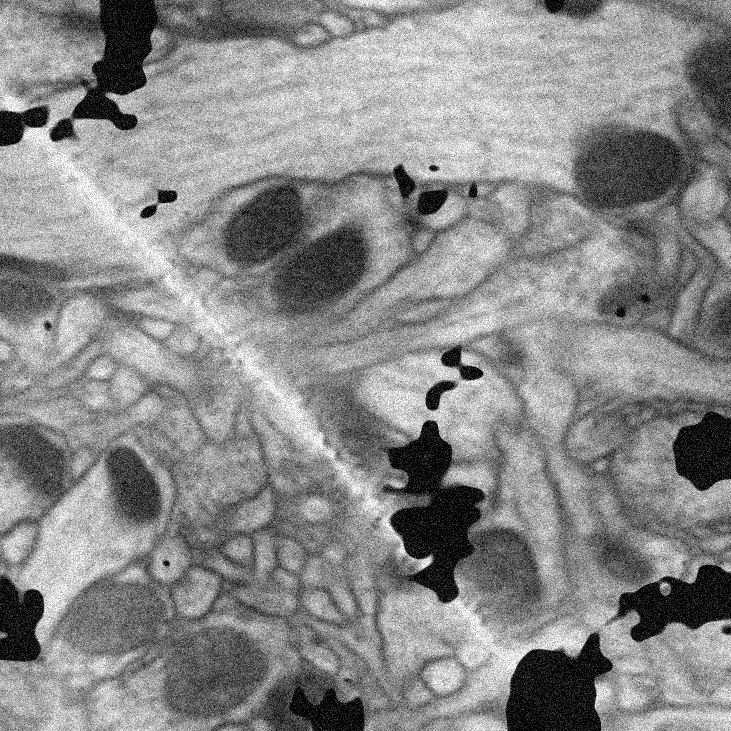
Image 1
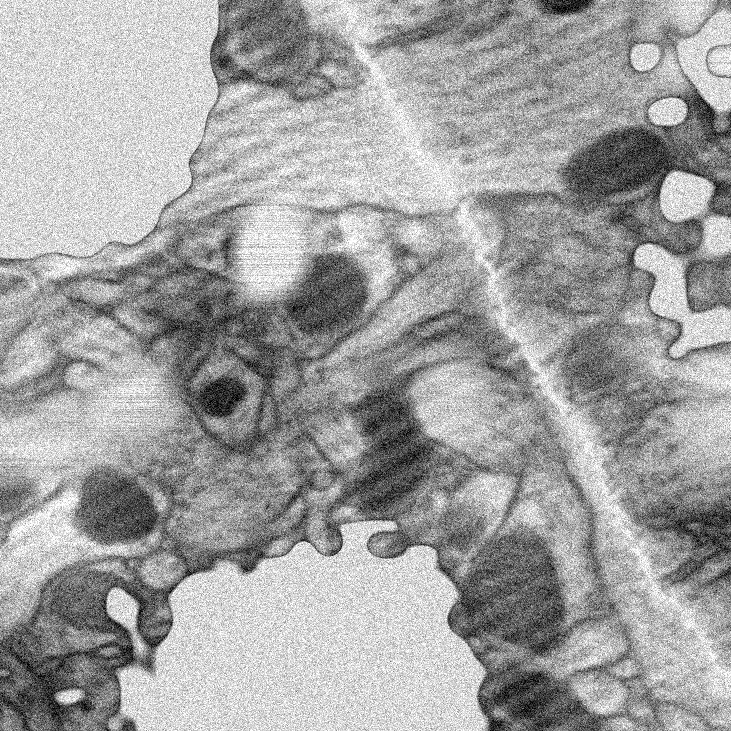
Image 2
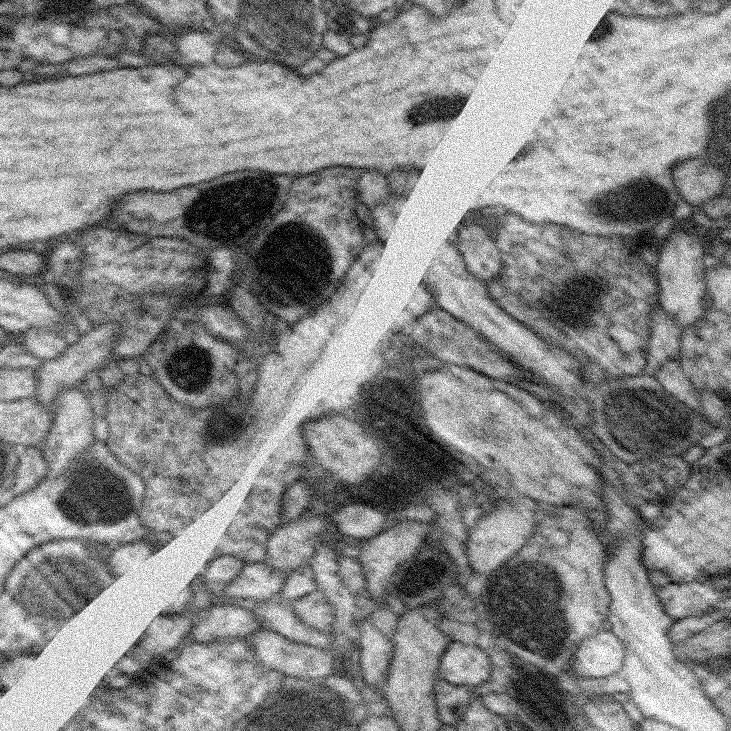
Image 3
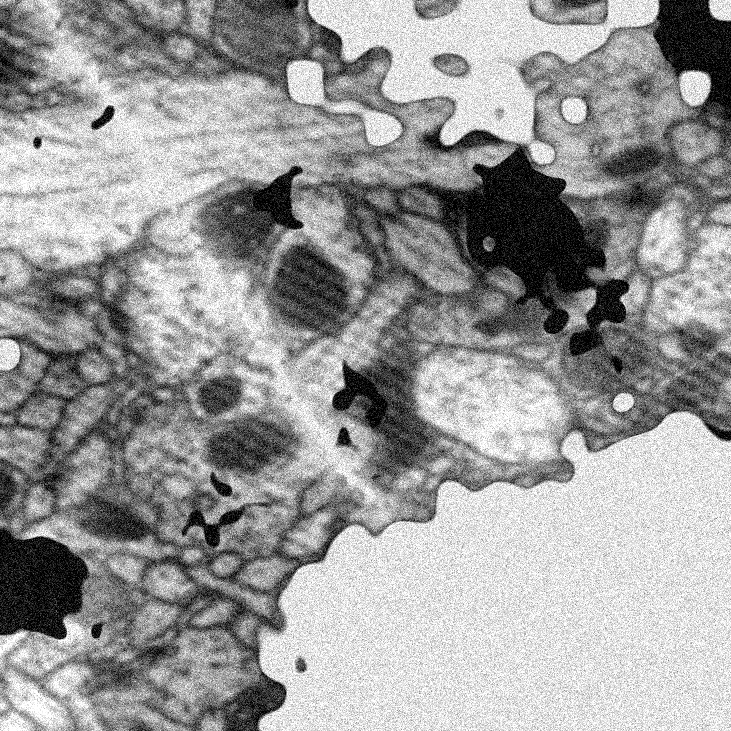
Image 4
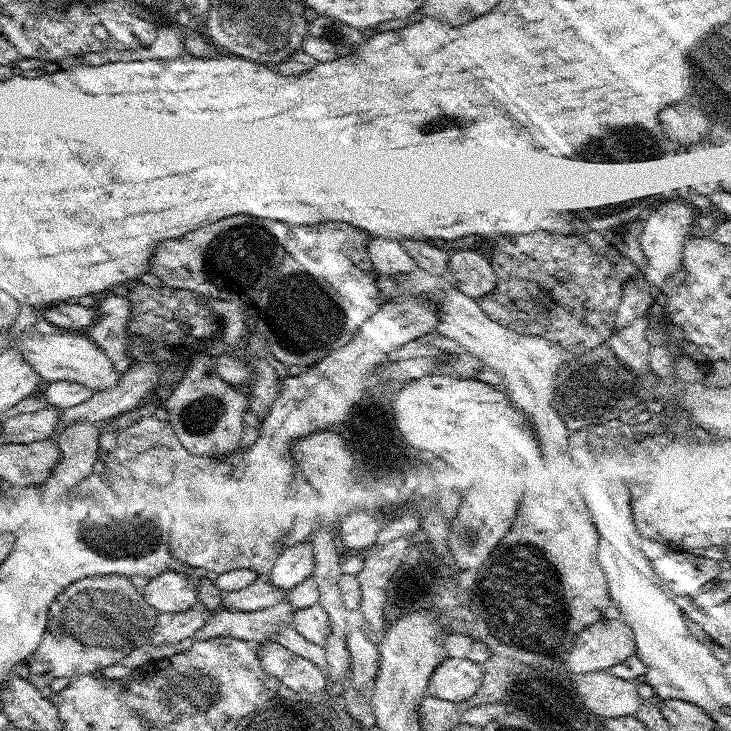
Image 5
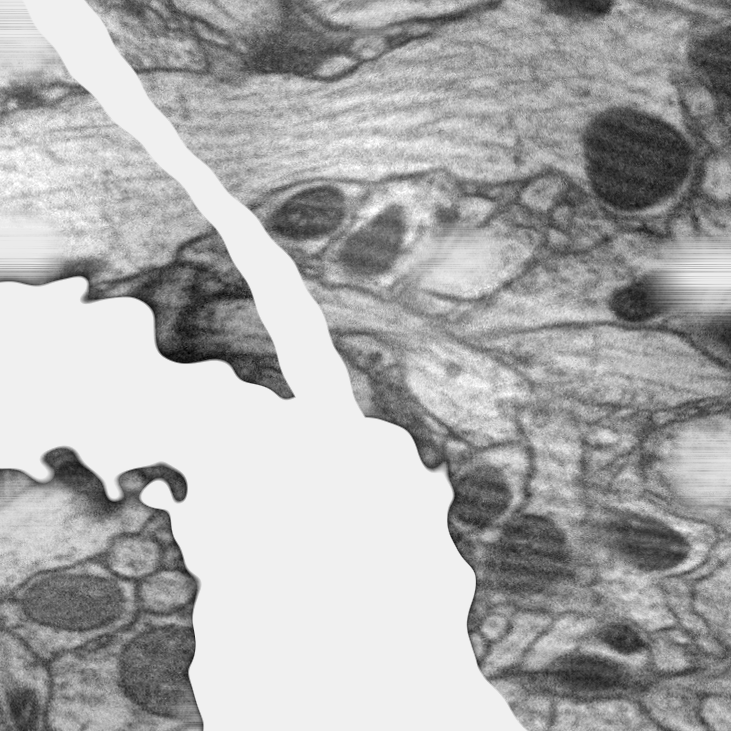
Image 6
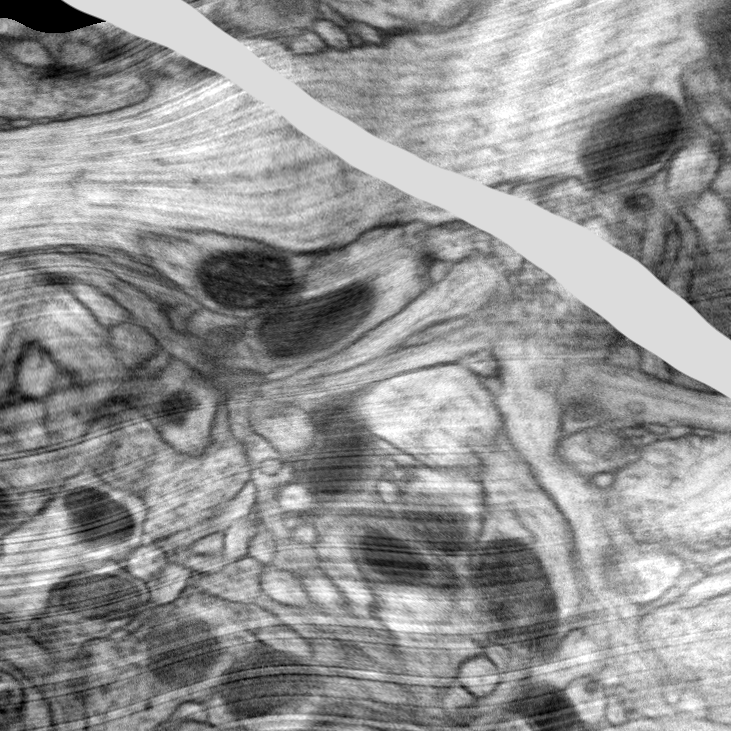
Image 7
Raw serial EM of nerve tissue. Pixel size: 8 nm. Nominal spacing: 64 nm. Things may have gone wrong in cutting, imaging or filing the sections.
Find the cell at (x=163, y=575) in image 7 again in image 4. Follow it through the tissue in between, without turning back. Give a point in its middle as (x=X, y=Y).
(x=156, y=616)

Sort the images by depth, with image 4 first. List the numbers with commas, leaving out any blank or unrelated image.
4, 3, 5, 2, 7, 1, 6

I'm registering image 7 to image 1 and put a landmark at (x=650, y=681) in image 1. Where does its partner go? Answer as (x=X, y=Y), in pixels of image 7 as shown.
(x=627, y=692)

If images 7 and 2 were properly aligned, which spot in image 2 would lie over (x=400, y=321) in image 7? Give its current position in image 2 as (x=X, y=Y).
(x=396, y=308)

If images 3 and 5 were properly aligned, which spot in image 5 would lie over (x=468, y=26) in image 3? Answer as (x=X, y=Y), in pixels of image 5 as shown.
(x=486, y=43)

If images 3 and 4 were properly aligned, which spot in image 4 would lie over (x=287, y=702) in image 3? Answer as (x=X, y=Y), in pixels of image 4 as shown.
(x=274, y=692)

